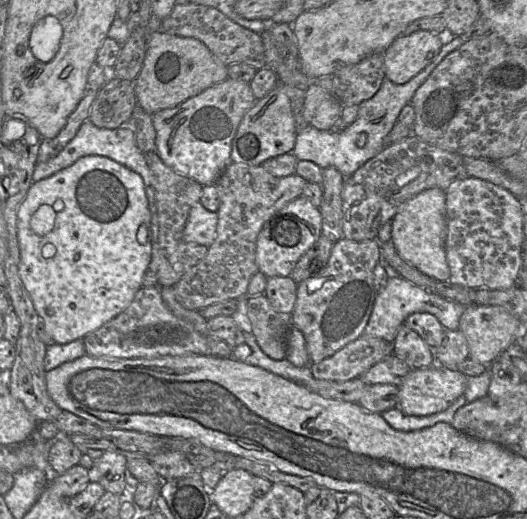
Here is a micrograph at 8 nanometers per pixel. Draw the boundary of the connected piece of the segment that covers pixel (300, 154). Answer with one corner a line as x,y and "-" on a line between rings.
457,36
450,42
443,44
431,63
404,84
395,84
385,78
376,94
359,105
356,120
341,131
323,131
310,125
300,127
292,154
298,161
311,161
321,169
334,167
344,177
353,175
362,165
385,148
384,138
397,122
402,108
411,103
416,90
444,57
463,43
464,40
461,36

